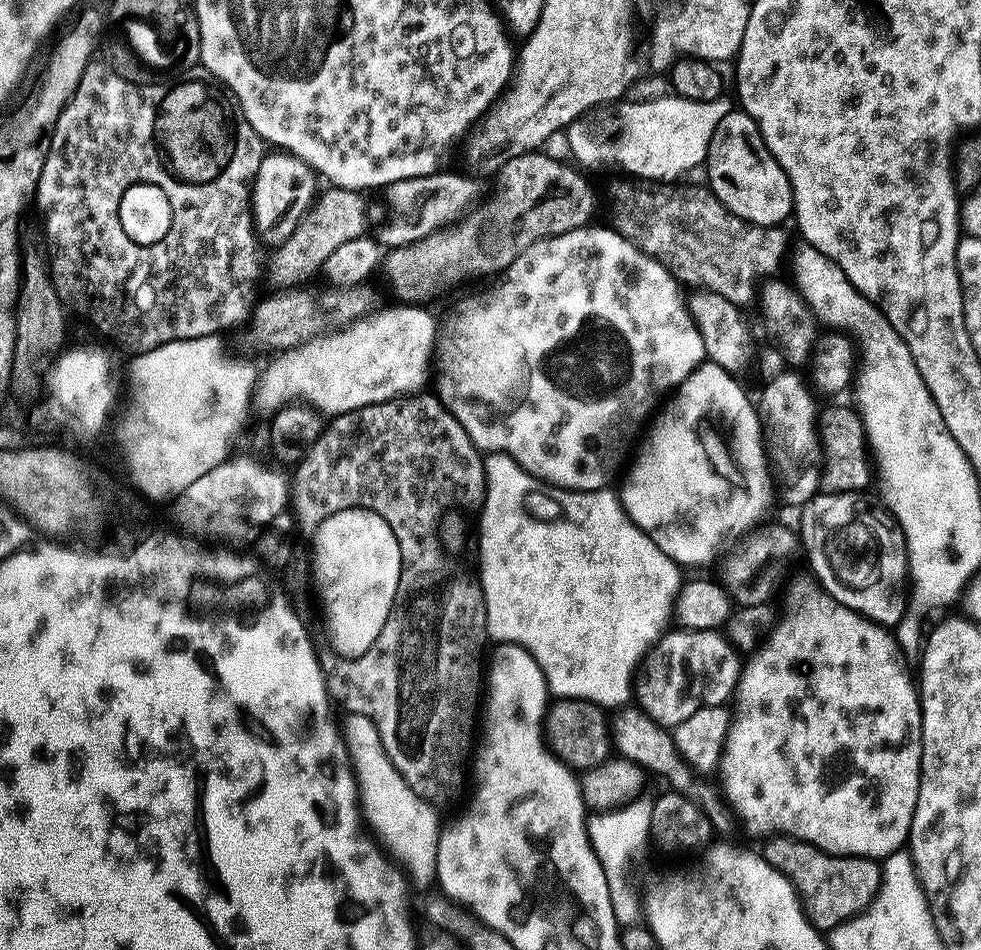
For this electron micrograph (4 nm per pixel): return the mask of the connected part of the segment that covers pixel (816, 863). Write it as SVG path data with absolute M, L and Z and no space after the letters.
M772 838L765 844L768 845L762 848L764 859L792 883L800 898L800 906L804 909L804 917L821 933L827 934L839 924L853 920L868 907L868 903L876 897L876 891L880 888L881 865L875 860L869 860L867 856L831 856L829 852L824 852L812 844L791 838Z

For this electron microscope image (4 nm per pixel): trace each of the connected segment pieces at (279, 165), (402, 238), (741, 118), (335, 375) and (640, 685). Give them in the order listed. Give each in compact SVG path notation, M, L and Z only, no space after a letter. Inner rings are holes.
M270 152L264 156L252 185L252 213L255 231L264 234L269 247L280 245L297 228L317 195L316 180L314 169L292 153Z
M437 170L422 178L399 180L383 189L382 196L389 210L396 216L404 216L392 226L391 243L396 246L409 243L415 236L428 236L458 220L472 206L470 204L476 196L477 183L471 175L461 175Z
M725 111L707 144L707 187L711 188L730 213L749 225L765 229L783 225L783 220L793 215L790 182L782 166L778 166L778 162L770 154L754 118L747 111Z
M424 306L396 307L400 308L373 311L347 326L325 331L296 348L273 355L268 369L259 373L254 408L275 414L285 406L303 402L333 417L421 391L430 380L430 365L438 344L438 320Z
M668 630L648 649L634 676L634 700L653 722L669 730L677 728L703 704L720 706L740 681L741 653L719 631Z

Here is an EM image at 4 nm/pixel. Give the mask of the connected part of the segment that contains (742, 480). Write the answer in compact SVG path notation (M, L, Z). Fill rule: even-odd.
M705 362L677 384L663 407L651 417L631 457L632 469L624 480L624 489L618 492L628 517L680 566L714 559L727 536L740 538L753 531L768 508L773 485L764 450L762 420L757 405L755 408L748 401L743 386L736 380L739 379L722 366Z

